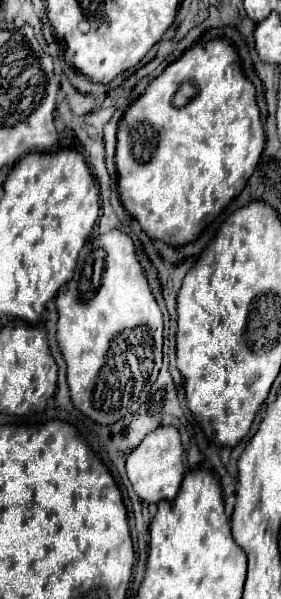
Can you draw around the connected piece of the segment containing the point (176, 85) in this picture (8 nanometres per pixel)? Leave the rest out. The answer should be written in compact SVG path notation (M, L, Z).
M214 38L204 46L192 46L188 48L176 62L172 62L158 78L154 78L146 92L128 108L128 112L124 114L122 122L118 124L118 146L116 146L116 172L118 172L118 192L120 192L120 200L124 204L124 208L128 210L128 214L138 220L138 224L142 226L142 230L152 238L152 240L162 240L166 244L170 244L172 248L178 246L186 246L190 242L194 242L200 232L206 228L208 222L212 222L246 186L248 178L252 176L262 148L264 148L264 128L260 124L260 110L256 106L256 98L254 98L254 86L252 82L244 76L242 68L240 68L240 60L238 54L234 50L234 46L226 40L226 38Z

